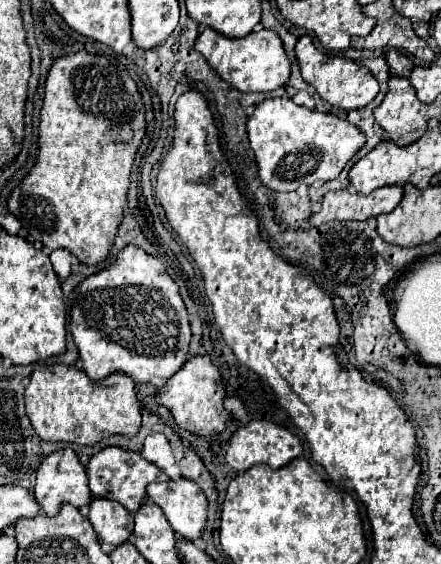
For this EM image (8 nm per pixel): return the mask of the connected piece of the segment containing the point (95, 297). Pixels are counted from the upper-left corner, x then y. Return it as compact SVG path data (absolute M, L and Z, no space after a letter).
M125 245L119 255L107 263L101 271L83 279L71 297L71 335L79 349L79 357L83 361L83 371L93 379L103 379L111 371L121 371L125 375L135 377L135 381L151 381L151 379L169 379L179 367L189 359L187 347L191 339L191 329L187 321L187 309L179 295L175 281L169 277L165 265L139 249L137 245Z

